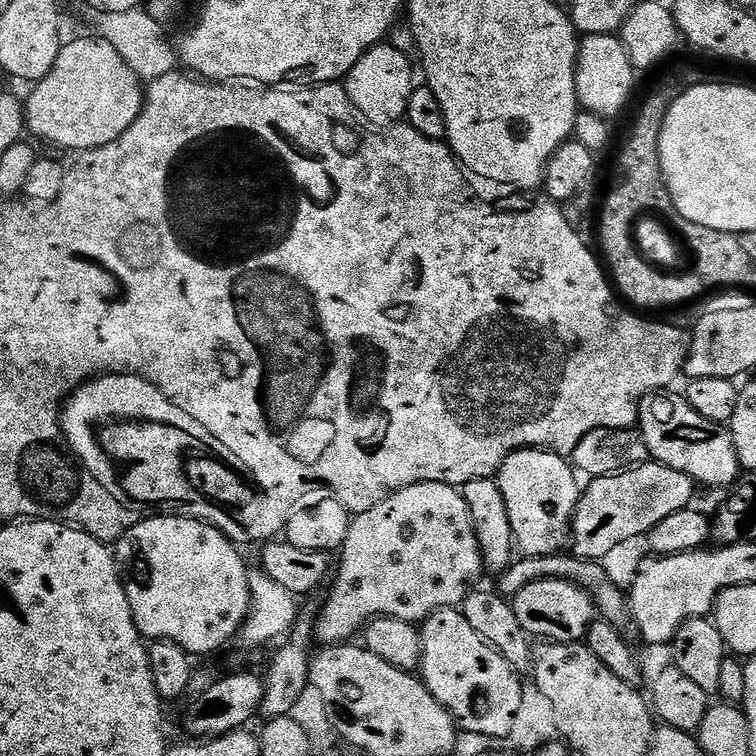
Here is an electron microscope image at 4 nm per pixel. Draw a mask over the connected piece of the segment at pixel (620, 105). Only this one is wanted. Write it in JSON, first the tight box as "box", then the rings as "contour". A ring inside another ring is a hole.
{"box":[576,35,637,118],"contour":[[[585,35],[579,41],[576,53],[576,98],[583,111],[605,118],[618,115],[632,96],[636,76],[637,69],[632,67],[626,46],[620,41],[619,35]]]}

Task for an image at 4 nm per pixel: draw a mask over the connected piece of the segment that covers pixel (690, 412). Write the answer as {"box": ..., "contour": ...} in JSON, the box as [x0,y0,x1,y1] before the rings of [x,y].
{"box":[638,390,741,488],"contour":[[[676,390],[652,392],[641,402],[638,436],[655,463],[686,474],[697,485],[724,488],[735,482],[736,475],[741,475],[731,431],[725,425],[702,418]]]}

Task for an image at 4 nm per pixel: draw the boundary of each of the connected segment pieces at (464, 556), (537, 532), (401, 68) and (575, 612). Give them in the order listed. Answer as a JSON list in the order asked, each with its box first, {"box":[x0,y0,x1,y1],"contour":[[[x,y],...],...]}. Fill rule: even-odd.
[{"box":[315,482,485,646],"contour":[[[438,482],[406,486],[390,498],[378,502],[378,506],[351,517],[346,542],[338,552],[332,589],[324,600],[324,609],[319,609],[316,617],[315,639],[321,640],[319,643],[324,646],[349,643],[355,632],[357,635],[365,624],[379,616],[423,622],[438,610],[463,605],[465,598],[479,585],[476,583],[480,575],[485,575],[485,572],[478,534],[474,534],[474,522],[463,491],[451,484]]]},{"box":[498,448,581,556],"contour":[[[521,448],[512,452],[500,467],[498,483],[502,498],[506,498],[506,514],[510,514],[512,538],[517,549],[524,556],[551,556],[559,553],[560,548],[569,543],[572,517],[576,514],[576,503],[580,501],[581,485],[576,485],[577,473],[573,465],[563,456],[546,452],[543,448]]]},{"box":[346,42,414,126],"contour":[[[385,42],[377,44],[350,69],[346,77],[346,87],[350,102],[369,125],[387,126],[405,119],[414,87],[412,81],[413,61],[401,50]]]},{"box":[511,578,598,644],"contour":[[[545,578],[530,582],[511,601],[514,614],[529,636],[540,642],[553,644],[575,644],[588,635],[592,621],[597,619],[598,609],[591,592],[570,580],[553,580]]]}]

